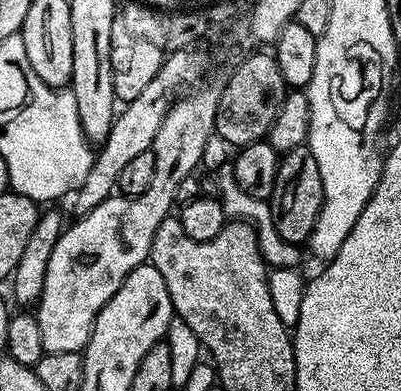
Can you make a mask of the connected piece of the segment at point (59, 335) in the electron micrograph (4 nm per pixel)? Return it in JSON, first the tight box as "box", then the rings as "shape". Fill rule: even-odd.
{"box":[36,90,219,354],"shape":[[[198,90],[195,94],[190,94],[187,98],[179,97],[171,106],[170,110],[164,116],[164,120],[160,124],[160,132],[156,132],[156,140],[152,147],[156,156],[156,172],[152,175],[152,184],[148,184],[148,192],[144,192],[138,198],[128,198],[125,196],[111,196],[106,198],[96,208],[92,208],[92,212],[81,215],[77,220],[63,229],[62,235],[56,240],[56,248],[52,248],[52,256],[48,260],[48,272],[44,276],[44,292],[42,299],[36,304],[36,317],[40,324],[40,336],[44,336],[44,348],[47,354],[59,354],[60,352],[82,352],[85,351],[90,333],[94,327],[96,316],[100,312],[100,308],[104,308],[104,304],[108,304],[108,300],[112,300],[112,296],[116,296],[116,292],[120,288],[120,284],[124,284],[124,280],[129,274],[143,265],[150,257],[150,249],[152,248],[152,240],[156,236],[156,228],[160,228],[160,224],[171,213],[170,209],[175,209],[176,188],[180,188],[180,180],[184,180],[184,176],[194,174],[195,171],[202,166],[202,157],[204,156],[204,148],[208,144],[208,140],[215,137],[214,121],[216,120],[216,112],[218,111],[218,95],[219,91],[215,90]]]}

